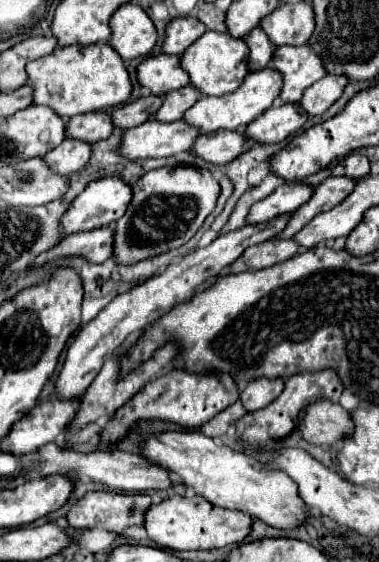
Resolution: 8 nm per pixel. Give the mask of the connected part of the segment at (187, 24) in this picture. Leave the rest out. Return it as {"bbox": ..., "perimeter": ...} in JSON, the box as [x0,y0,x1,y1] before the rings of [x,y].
{"bbox":[161,17,205,57],"perimeter":[[[177,17],[171,19],[165,27],[165,39],[161,45],[161,51],[165,55],[177,55],[181,57],[183,51],[197,41],[205,33],[205,25],[199,19],[193,17]]]}

